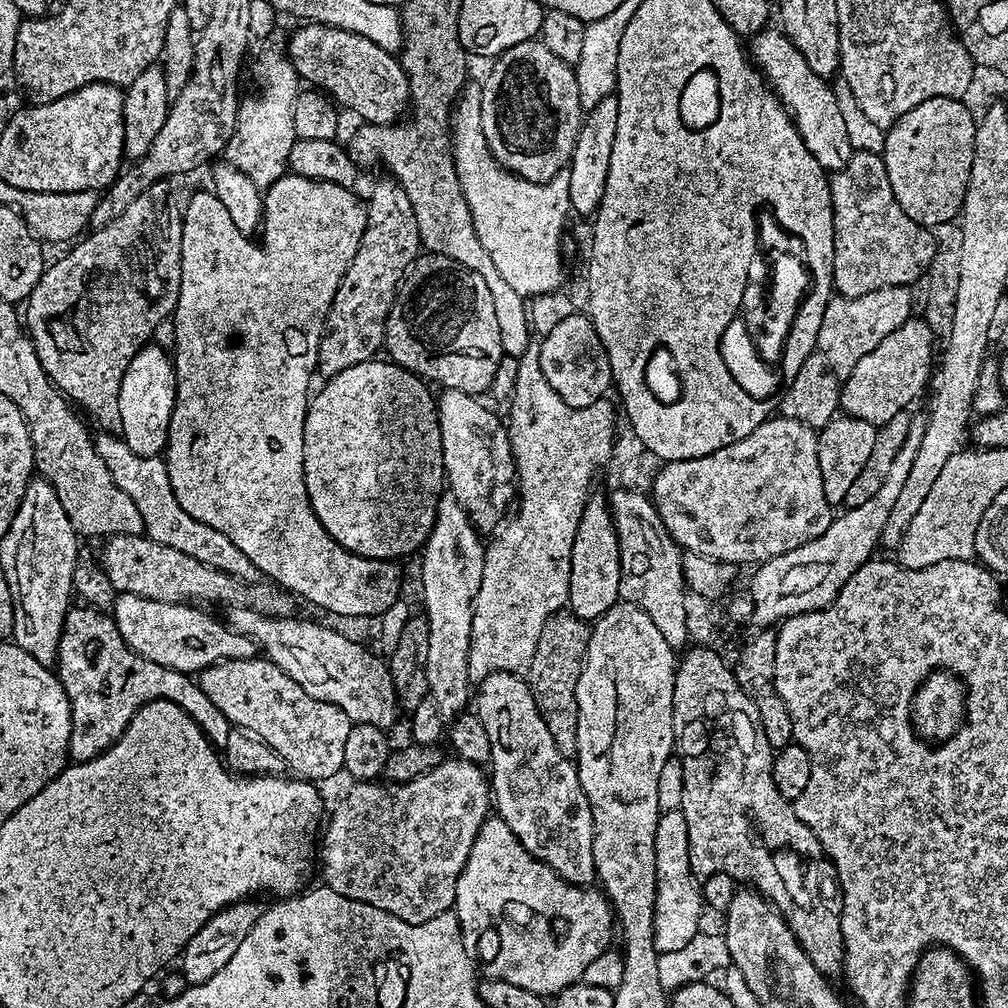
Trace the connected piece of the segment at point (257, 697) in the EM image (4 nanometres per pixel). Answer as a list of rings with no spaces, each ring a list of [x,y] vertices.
[[[259,655],[241,660],[223,660],[217,664],[211,664],[203,672],[199,673],[198,683],[200,688],[226,714],[230,723],[251,732],[262,742],[269,744],[276,751],[277,757],[285,760],[293,768],[297,777],[309,782],[321,782],[331,776],[341,775],[346,758],[346,737],[350,734],[353,722],[348,715],[336,704],[322,702],[318,698],[310,698],[290,674],[286,674],[274,663],[273,660],[261,658]]]

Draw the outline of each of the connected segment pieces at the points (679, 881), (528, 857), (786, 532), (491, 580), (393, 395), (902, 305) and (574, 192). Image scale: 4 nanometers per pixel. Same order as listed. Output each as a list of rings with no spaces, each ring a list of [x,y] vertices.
[[[661,812],[658,830],[654,834],[656,855],[656,927],[657,953],[682,950],[690,938],[701,931],[700,908],[702,909],[702,888],[690,866],[690,842],[686,834],[686,818],[681,812]]]
[[[499,818],[485,820],[474,838],[470,856],[456,883],[454,911],[465,941],[473,942],[483,932],[492,932],[488,965],[482,968],[485,977],[514,982],[514,986],[522,986],[522,990],[530,990],[545,998],[555,997],[566,986],[577,983],[586,966],[609,951],[612,928],[614,932],[614,913],[603,891],[592,886],[567,884],[550,866],[534,859],[522,842],[514,838],[510,826]]]
[[[783,414],[773,415],[771,418],[763,420],[750,434],[746,434],[746,438],[742,438],[730,446],[722,446],[722,450],[714,450],[714,454],[702,458],[673,460],[665,463],[654,478],[650,489],[650,499],[656,505],[666,530],[684,552],[697,552],[703,556],[709,556],[712,560],[721,560],[724,564],[733,566],[739,566],[739,564],[759,566],[770,558],[778,558],[778,554],[786,554],[790,550],[826,534],[830,522],[834,519],[833,505],[826,502],[826,494],[822,490],[822,469],[818,467],[818,442],[816,438],[817,433],[803,420],[795,420]]]
[[[539,343],[531,344],[526,354],[518,359],[518,382],[514,382],[514,394],[510,401],[512,409],[506,415],[512,457],[516,463],[518,495],[514,501],[514,511],[491,537],[492,544],[490,540],[484,550],[482,586],[476,599],[468,655],[468,679],[472,682],[484,680],[495,672],[523,673],[534,658],[546,618],[567,605],[575,534],[578,533],[578,524],[582,522],[583,508],[594,488],[592,479],[599,474],[600,467],[604,468],[609,463],[612,440],[615,438],[618,408],[615,403],[611,404],[611,399],[599,400],[585,408],[566,406],[566,402],[554,394],[554,386],[546,382],[546,374],[542,374]]]
[[[373,358],[358,366],[350,366],[350,370],[342,370],[342,374],[331,377],[325,384],[328,385],[317,396],[315,393],[311,397],[304,419],[304,485],[318,522],[322,522],[330,538],[334,538],[343,548],[359,556],[396,562],[401,559],[399,556],[408,556],[411,552],[419,553],[432,532],[438,502],[446,488],[442,462],[442,434],[438,430],[436,401],[433,393],[428,393],[429,385],[413,372],[408,372],[384,358]]]
[[[907,285],[882,287],[870,294],[858,296],[833,295],[824,312],[818,336],[819,353],[831,366],[832,372],[841,378],[850,375],[858,364],[890,333],[908,319],[912,310]]]
[[[611,95],[602,98],[598,106],[587,109],[580,125],[578,142],[574,146],[572,162],[566,169],[570,182],[570,206],[575,215],[595,217],[602,202],[602,194],[606,194],[606,174],[610,174],[614,134],[618,134],[618,102],[615,95]]]

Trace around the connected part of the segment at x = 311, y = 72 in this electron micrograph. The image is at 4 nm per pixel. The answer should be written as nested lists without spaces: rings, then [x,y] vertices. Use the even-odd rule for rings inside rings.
[[[304,22],[300,29],[288,40],[286,55],[296,67],[296,74],[301,81],[310,83],[319,91],[327,94],[341,109],[353,108],[364,124],[395,124],[400,116],[409,111],[412,91],[408,85],[408,76],[393,53],[382,50],[370,38],[362,38],[362,34],[336,28],[333,24]]]

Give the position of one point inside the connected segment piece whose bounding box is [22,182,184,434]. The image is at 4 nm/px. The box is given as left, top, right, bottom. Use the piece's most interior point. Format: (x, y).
(88, 315)

